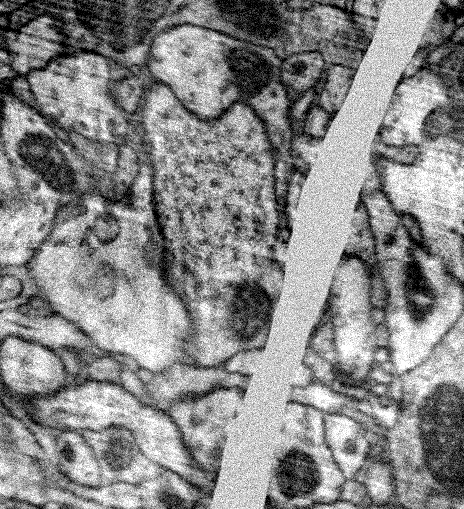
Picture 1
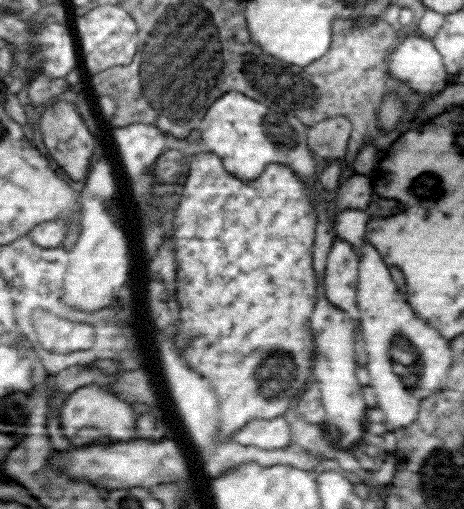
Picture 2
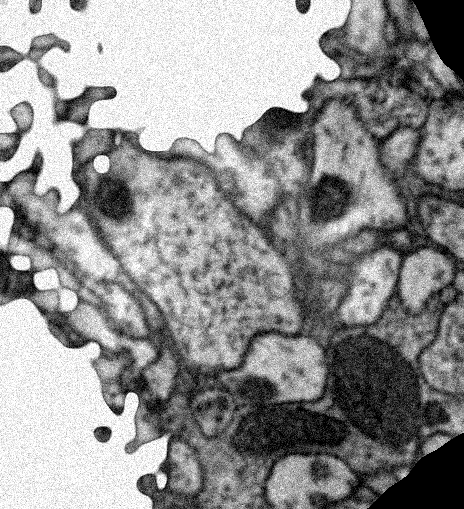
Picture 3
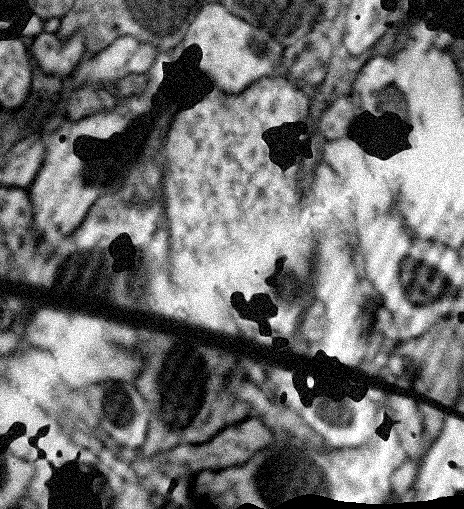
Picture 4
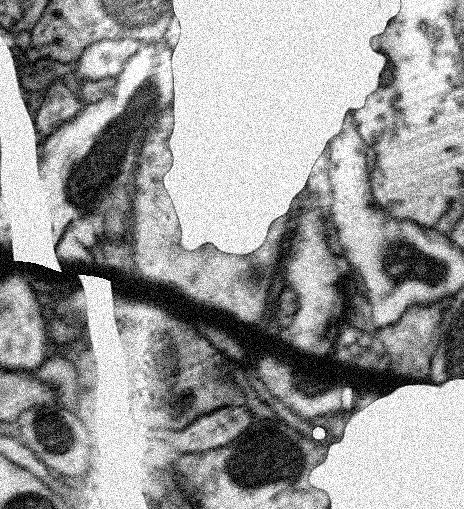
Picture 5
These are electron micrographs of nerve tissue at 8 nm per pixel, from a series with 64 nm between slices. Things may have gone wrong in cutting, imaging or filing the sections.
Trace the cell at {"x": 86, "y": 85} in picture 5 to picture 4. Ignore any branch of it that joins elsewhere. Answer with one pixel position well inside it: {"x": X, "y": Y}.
{"x": 131, "y": 85}

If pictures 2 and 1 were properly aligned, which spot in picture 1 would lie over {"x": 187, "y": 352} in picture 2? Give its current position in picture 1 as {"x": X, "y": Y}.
{"x": 172, "y": 282}

